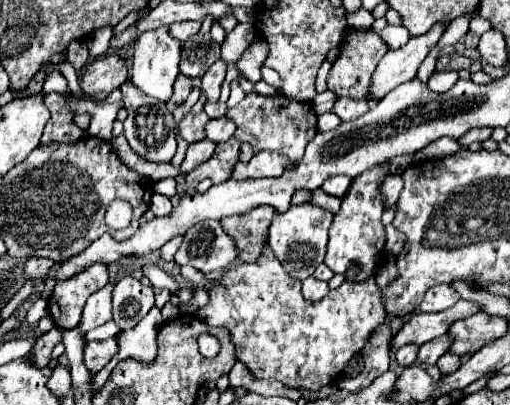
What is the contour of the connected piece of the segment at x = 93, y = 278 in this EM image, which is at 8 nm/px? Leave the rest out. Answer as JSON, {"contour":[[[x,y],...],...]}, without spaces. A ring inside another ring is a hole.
{"contour":[[[92,264],[84,272],[56,282],[54,294],[48,300],[50,316],[60,328],[74,328],[80,322],[82,308],[86,300],[108,282],[108,268],[102,264]]]}

